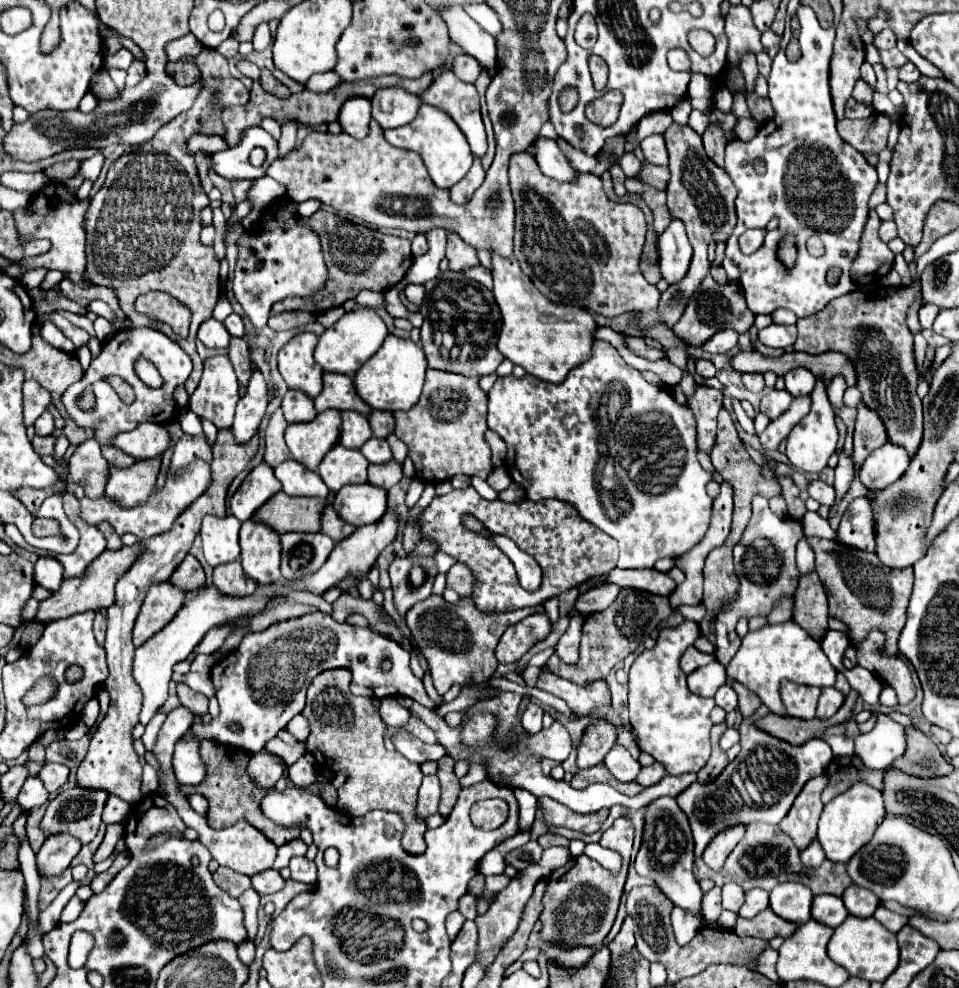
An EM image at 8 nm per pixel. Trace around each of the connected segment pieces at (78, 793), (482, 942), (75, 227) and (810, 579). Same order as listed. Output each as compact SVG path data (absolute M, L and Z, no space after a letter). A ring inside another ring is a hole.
M79 787L63 791L51 799L41 819L41 831L45 837L67 833L83 845L91 843L99 831L105 801L107 795L103 791L85 791Z
M549 847L543 851L543 857L539 863L533 863L533 867L527 867L525 871L517 873L513 877L513 881L497 895L497 899L493 901L493 905L489 907L489 911L485 915L477 915L475 923L479 927L479 949L477 949L477 959L483 961L485 965L489 965L497 953L501 951L501 947L505 945L505 941L513 935L513 931L517 929L519 921L521 921L521 915L523 915L523 909L533 893L533 887L539 879L547 877L551 873L551 869L557 869L557 867L563 867L567 861L571 859L571 853L569 853L569 847Z
M51 181L41 191L37 191L33 195L33 199L25 207L19 207L19 209L13 211L15 227L17 227L17 233L19 233L21 239L25 239L25 241L29 241L29 239L51 239L51 243L53 243L49 253L19 261L21 275L25 275L27 271L39 269L39 267L43 267L43 269L59 269L67 279L71 279L79 287L93 287L85 279L85 267L87 267L85 215L87 215L89 203L91 203L89 199L81 201L63 183Z
M815 571L803 573L799 577L793 621L799 623L817 641L827 629L827 593Z

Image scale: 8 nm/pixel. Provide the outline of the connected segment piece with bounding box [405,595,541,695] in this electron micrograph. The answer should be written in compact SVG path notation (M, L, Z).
M431 595L429 599L413 607L413 611L409 611L405 621L415 639L415 645L421 649L421 653L429 661L429 669L431 669L431 677L433 677L433 685L437 693L445 695L453 683L471 687L471 685L489 681L497 669L495 647L501 635L505 633L505 629L537 611L541 613L541 605L487 615L477 611L473 601L469 599L461 599L457 605L451 605L443 597Z

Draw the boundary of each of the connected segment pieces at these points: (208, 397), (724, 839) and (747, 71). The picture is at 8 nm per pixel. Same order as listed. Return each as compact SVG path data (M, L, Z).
M227 355L205 359L203 377L189 399L189 409L215 423L219 429L233 425L235 405L239 401L237 377Z
M737 825L733 829L727 829L723 833L719 833L709 847L703 853L703 861L713 869L713 871L721 871L725 859L729 857L729 853L735 849L735 845L741 841L745 833L745 825Z
M749 55L749 57L745 57L739 69L743 71L743 77L745 77L747 91L753 92L755 81L759 74L757 63L755 63L755 55Z

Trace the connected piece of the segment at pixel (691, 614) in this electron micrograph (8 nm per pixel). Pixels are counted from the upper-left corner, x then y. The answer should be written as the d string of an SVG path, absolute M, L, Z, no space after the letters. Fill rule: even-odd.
M695 605L695 607L679 607L679 611L683 613L683 617L689 617L689 619L693 619L693 621L701 621L703 619L703 615L705 615L705 607L701 607L701 605Z

